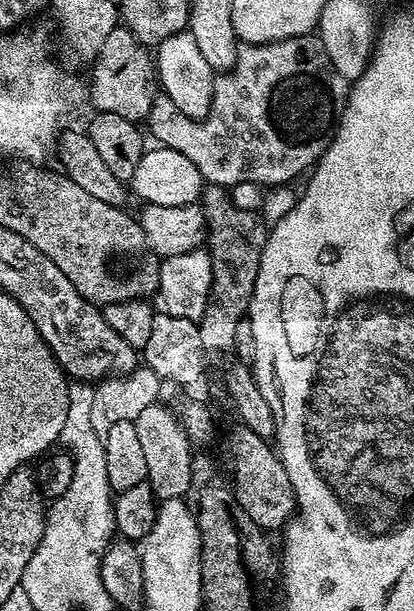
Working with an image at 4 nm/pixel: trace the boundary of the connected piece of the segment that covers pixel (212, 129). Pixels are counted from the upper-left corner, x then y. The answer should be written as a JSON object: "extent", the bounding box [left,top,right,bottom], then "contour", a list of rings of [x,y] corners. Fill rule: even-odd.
{"extent":[146,35,349,190],"contour":[[[315,35],[296,36],[293,40],[269,44],[241,43],[236,50],[234,66],[215,77],[212,105],[204,119],[190,119],[185,112],[176,109],[168,96],[160,94],[152,101],[146,127],[152,131],[157,145],[186,154],[209,185],[230,190],[238,182],[254,182],[261,186],[284,184],[299,172],[307,173],[328,149],[349,91],[349,81],[334,70],[334,62],[330,62],[322,42]]]}

